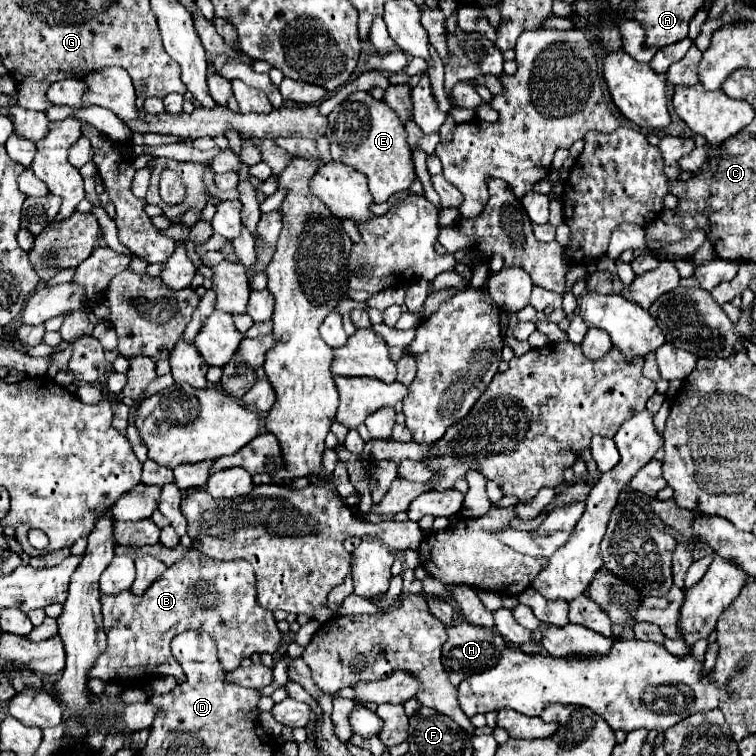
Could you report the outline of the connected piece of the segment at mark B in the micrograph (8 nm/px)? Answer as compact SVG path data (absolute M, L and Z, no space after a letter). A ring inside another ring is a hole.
M191 549L187 557L177 561L177 565L171 565L143 595L135 595L131 591L103 595L101 607L109 647L93 664L89 679L99 678L105 683L121 683L129 687L143 683L149 685L159 675L173 675L179 683L183 683L185 673L181 665L177 665L177 661L173 659L169 643L177 633L183 633L187 629L205 629L211 633L211 637L217 643L219 661L225 667L225 671L237 669L241 659L251 657L253 653L275 653L281 643L281 633L275 627L273 613L257 605L253 567L247 561L215 561L201 555L195 549Z

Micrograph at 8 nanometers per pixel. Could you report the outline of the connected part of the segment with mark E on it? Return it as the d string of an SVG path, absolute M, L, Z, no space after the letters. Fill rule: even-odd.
M367 91L351 93L343 103L339 103L327 117L327 139L331 143L331 157L343 165L355 167L359 173L365 173L369 179L369 191L375 203L387 201L393 193L409 189L415 171L411 149L407 145L407 133L397 113L385 105L385 101L377 101Z

